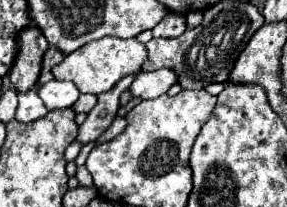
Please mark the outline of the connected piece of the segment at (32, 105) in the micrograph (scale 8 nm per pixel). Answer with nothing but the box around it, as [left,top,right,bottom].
[16,91,48,123]

